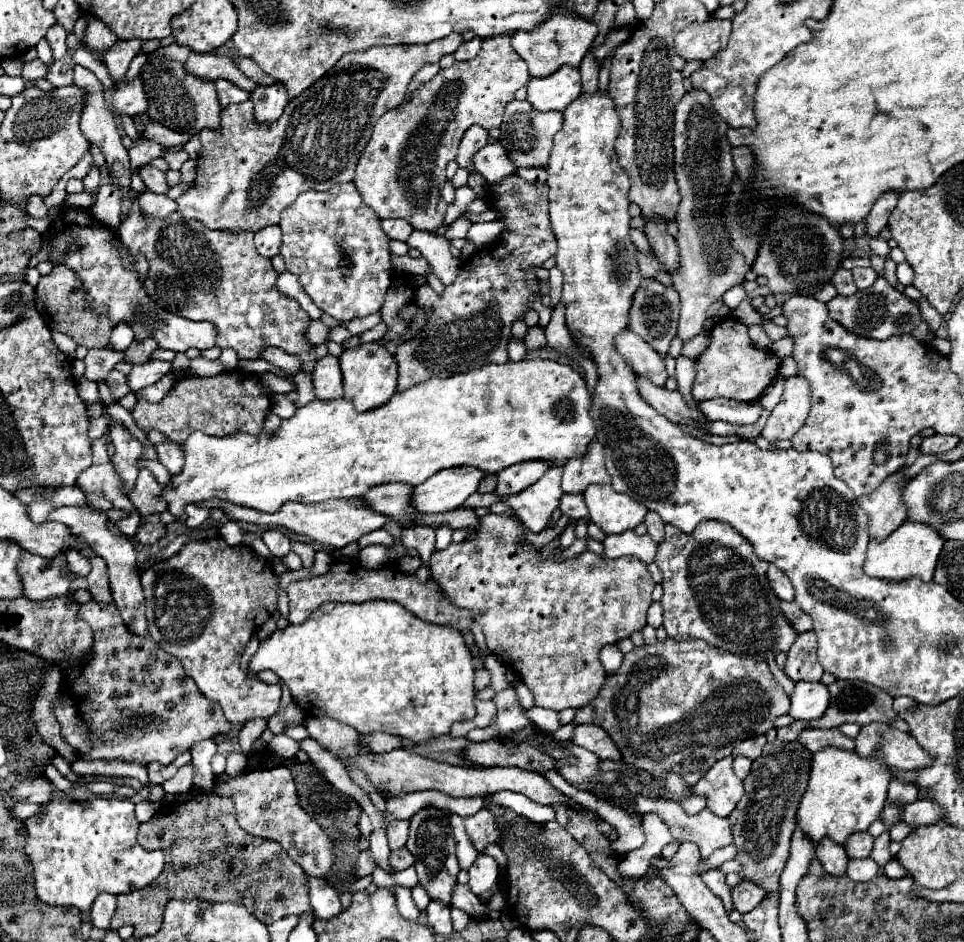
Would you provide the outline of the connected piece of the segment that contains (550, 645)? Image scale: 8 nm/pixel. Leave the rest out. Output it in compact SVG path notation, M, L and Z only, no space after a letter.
M487 514L479 518L479 528L471 538L451 542L445 550L431 554L431 576L443 586L455 606L473 610L475 622L485 634L487 648L531 688L537 706L551 710L581 708L599 694L607 676L599 662L599 650L645 626L655 582L647 564L635 556L605 560L585 550L561 560L561 548L557 548L543 560L541 552L543 548L525 540L521 520L507 514Z

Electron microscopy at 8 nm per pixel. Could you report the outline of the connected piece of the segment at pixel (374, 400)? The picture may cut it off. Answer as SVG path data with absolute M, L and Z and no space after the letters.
M379 342L359 344L357 348L345 350L339 356L341 372L343 372L343 384L345 384L345 396L355 404L359 412L377 408L385 404L397 390L397 362L395 356L381 346Z

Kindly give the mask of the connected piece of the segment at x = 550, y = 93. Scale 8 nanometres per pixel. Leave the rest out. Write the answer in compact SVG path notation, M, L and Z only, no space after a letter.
M569 66L557 70L549 78L531 78L527 84L527 102L539 110L563 112L567 104L581 94L581 74Z

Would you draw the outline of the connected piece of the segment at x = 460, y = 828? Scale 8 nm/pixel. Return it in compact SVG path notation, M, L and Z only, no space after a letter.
M453 814L451 818L451 826L453 826L453 838L457 842L457 858L459 858L459 866L463 870L469 870L469 866L475 862L475 858L479 856L479 852L473 848L473 842L469 840L465 826L463 826L463 818Z

